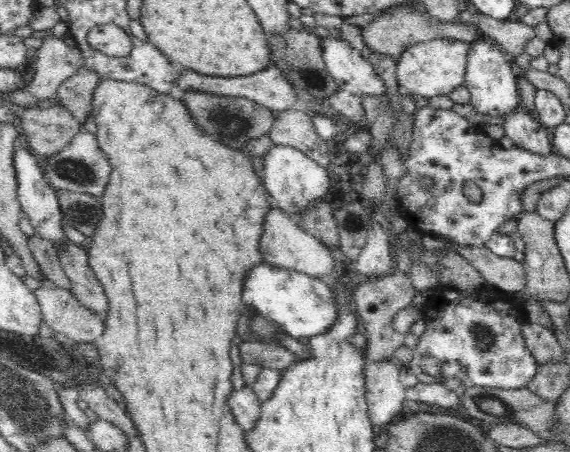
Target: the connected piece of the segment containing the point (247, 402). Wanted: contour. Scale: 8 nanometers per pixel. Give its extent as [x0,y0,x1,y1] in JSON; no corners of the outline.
[228,388,262,434]

